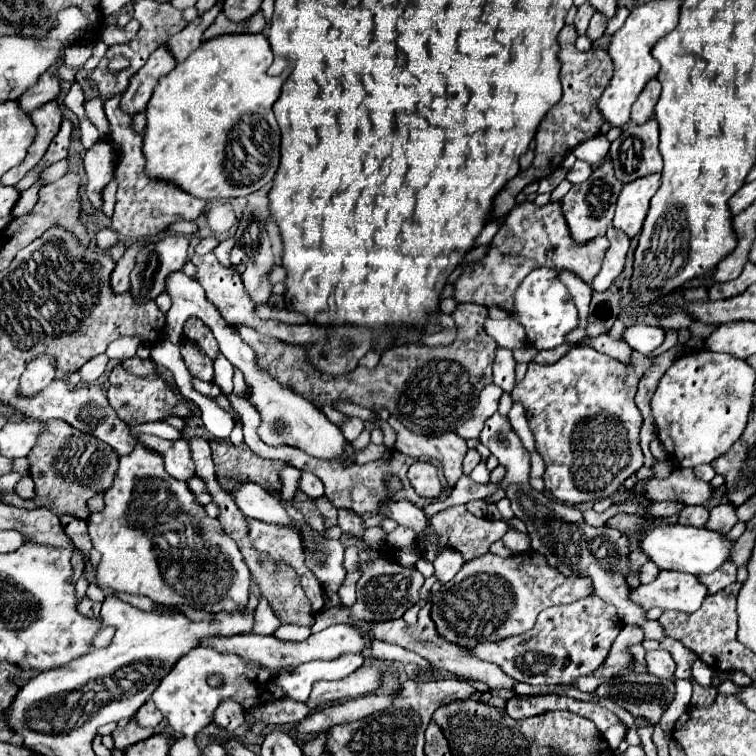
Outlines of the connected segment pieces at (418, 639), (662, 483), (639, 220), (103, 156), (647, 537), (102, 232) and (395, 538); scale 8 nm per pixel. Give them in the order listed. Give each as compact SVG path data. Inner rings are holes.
M427 595L427 601L425 605L421 607L419 611L419 621L415 627L407 627L403 619L395 619L391 623L357 623L357 627L361 629L367 629L375 635L375 639L383 639L383 641L389 641L389 643L395 643L395 645L401 645L409 651L415 651L419 653L423 659L427 659L431 665L435 665L437 669L445 669L457 677L467 677L467 679L477 679L477 681L483 681L487 683L491 689L513 689L517 685L517 681L513 677L507 677L507 673L501 673L501 669L495 665L495 663L487 663L475 655L471 655L469 649L461 647L461 645L455 645L447 639L443 639L431 619L431 595Z
M677 469L667 479L649 479L643 493L651 501L679 501L685 505L707 503L715 489L711 483L695 477L693 469Z
M651 173L631 183L625 183L617 199L613 225L625 231L629 237L637 235L643 227L643 219L647 215L649 201L657 193L659 185L661 185L659 173Z
M97 141L85 155L83 159L85 173L87 173L87 197L91 205L101 211L103 207L103 197L101 191L105 185L113 179L113 149L109 147L107 141Z
M655 525L651 531L643 533L641 549L655 561L661 569L673 569L681 573L703 575L719 569L725 561L731 561L735 539L729 539L727 533L711 531L707 527L685 527L685 525Z
M105 227L105 229L99 229L99 233L95 235L95 239L97 239L97 247L105 251L105 249L109 249L111 245L115 245L119 241L119 235L117 235L117 231Z
M397 527L395 531L391 531L387 535L387 545L395 547L395 549L401 549L401 547L411 545L411 543L415 543L415 533L407 527Z

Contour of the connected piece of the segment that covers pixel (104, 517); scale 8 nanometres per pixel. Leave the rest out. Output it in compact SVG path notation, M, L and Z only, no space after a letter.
M135 443L131 453L119 457L113 485L105 491L105 509L91 513L87 523L93 547L101 551L97 583L103 587L140 594L161 605L189 605L209 613L235 613L249 601L251 573L235 541L225 535L217 519L207 517L205 509L191 495L187 483L165 471L163 455L143 443Z

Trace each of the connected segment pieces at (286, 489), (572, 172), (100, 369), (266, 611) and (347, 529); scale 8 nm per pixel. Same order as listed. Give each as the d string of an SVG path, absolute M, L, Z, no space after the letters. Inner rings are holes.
M285 465L279 475L281 475L281 483L283 483L283 487L281 487L283 497L285 497L287 501L293 501L293 495L295 495L295 491L297 491L297 487L299 487L301 471L295 469L293 465Z
M575 161L575 165L569 169L569 173L567 173L567 179L571 181L571 183L583 183L583 181L587 181L589 177L591 177L591 173L593 173L593 167L589 165L589 163L585 163L585 161Z
M99 355L99 357L93 357L91 361L87 361L87 363L79 369L81 381L87 383L87 385L95 383L95 381L105 373L107 363L109 363L109 357L105 357L105 355Z
M259 597L259 605L257 605L255 613L253 613L253 619L255 619L253 631L261 633L261 635L273 635L273 631L281 627L279 619L275 617L273 609L269 607L269 603L263 597Z
M339 509L339 527L343 529L343 533L353 533L357 537L363 537L363 533L367 531L367 527L361 523L359 515L355 515L353 511L347 509Z

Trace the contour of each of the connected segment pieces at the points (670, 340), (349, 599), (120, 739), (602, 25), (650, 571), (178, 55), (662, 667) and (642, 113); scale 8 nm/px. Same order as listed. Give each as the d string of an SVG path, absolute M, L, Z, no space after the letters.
M671 329L671 331L667 333L667 339L665 339L665 341L663 341L663 343L657 349L655 349L655 351L653 351L653 353L650 353L648 357L655 358L663 352L671 349L673 345L677 345L677 331L673 331L673 329Z
M359 571L345 577L343 587L339 587L339 591L337 591L339 599L341 599L341 605L349 607L349 605L355 603L355 583L357 583L357 579L359 579Z
M131 721L127 727L115 729L115 731L111 733L111 737L113 737L113 741L115 741L115 749L119 749L119 751L123 751L123 749L127 749L129 745L133 745L133 743L137 743L137 741L143 741L143 739L147 739L147 737L151 737L151 735L153 735L153 729L143 729L143 727L139 727L135 721Z
M595 13L593 19L591 19L591 23L589 23L587 35L589 35L591 39L599 39L599 37L605 33L605 29L607 29L607 21L609 21L609 19L607 19L603 13Z
M647 561L639 571L641 571L641 583L651 583L651 581L659 575L659 571L661 571L661 569L659 569L655 563Z
M207 13L205 15L199 15L195 21L187 23L187 27L183 27L179 33L175 33L167 45L171 47L171 53L175 55L175 59L181 63L185 61L195 49L199 49L201 45L201 37L205 33L205 29L209 27L211 23L207 23Z
M649 651L647 667L649 667L649 673L661 679L675 679L675 661L669 651Z
M651 79L651 81L647 83L647 87L641 91L641 95L639 95L639 99L635 101L635 105L633 105L631 121L633 121L633 123L645 123L647 119L651 119L659 95L661 95L661 83L659 83L657 79Z

